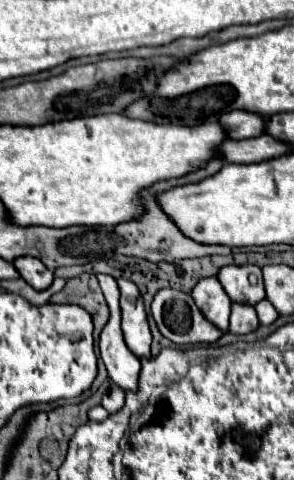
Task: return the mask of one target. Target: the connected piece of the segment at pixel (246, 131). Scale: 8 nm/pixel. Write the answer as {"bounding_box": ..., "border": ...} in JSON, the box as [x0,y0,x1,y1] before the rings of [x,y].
{"bounding_box":[218,111,264,139],"border":[[[230,111],[218,119],[230,139],[250,139],[264,133],[264,117],[248,111]]]}

